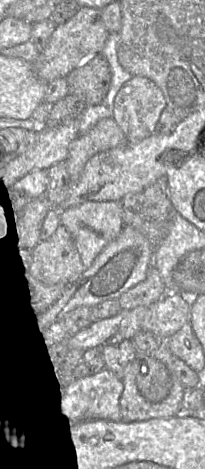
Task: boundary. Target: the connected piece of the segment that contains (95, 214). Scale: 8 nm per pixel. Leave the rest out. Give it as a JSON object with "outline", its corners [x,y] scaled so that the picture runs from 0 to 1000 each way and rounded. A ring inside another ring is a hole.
{"outline":[[[429,429],[376,439],[293,448],[293,478],[356,507],[366,527],[415,574],[434,571],[493,533],[590,495],[605,478],[580,429]]]}

